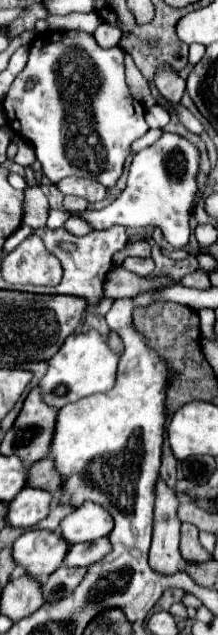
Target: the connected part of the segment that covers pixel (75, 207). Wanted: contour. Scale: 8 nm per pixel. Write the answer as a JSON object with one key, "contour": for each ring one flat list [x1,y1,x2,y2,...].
{"contour":[[64,196,64,210,70,214,80,214,88,208,88,202,78,196]]}

